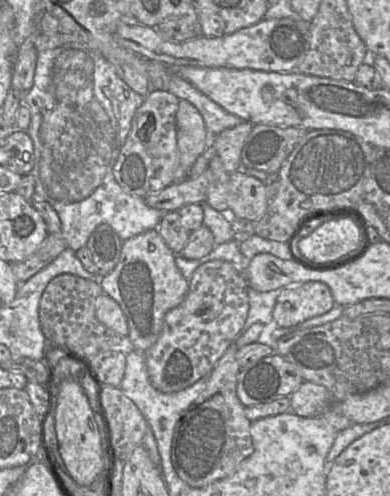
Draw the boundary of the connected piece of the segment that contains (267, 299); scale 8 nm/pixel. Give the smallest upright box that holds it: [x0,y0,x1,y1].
[243,287,281,353]

